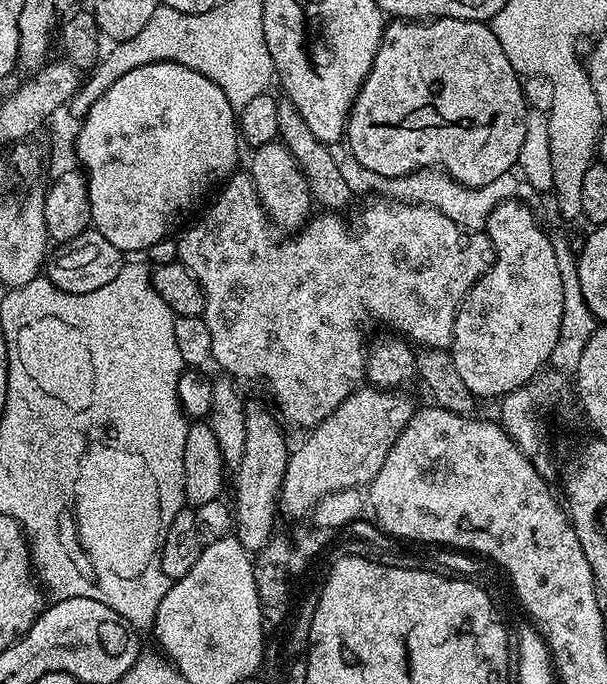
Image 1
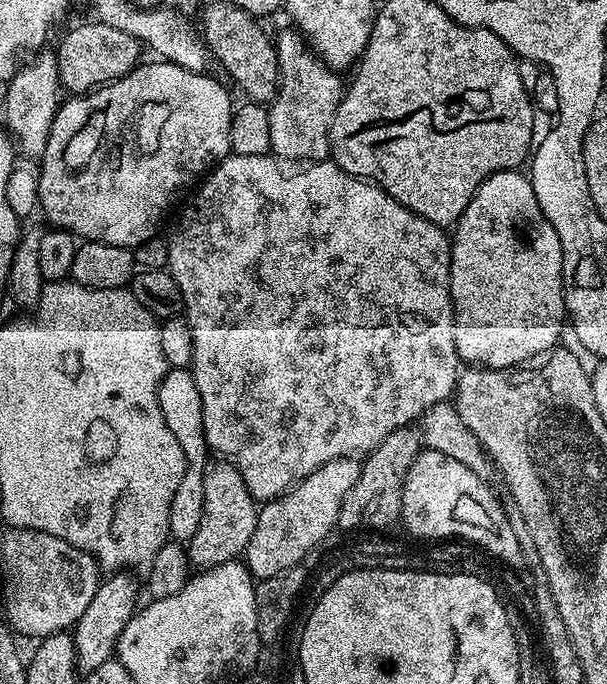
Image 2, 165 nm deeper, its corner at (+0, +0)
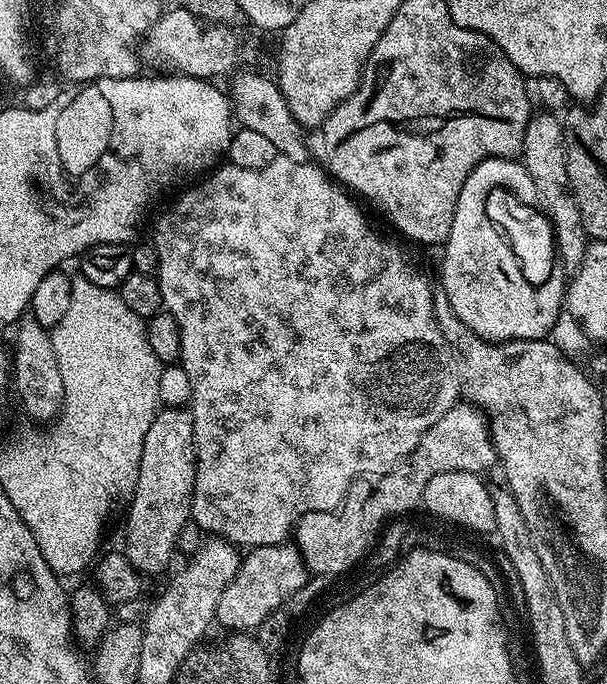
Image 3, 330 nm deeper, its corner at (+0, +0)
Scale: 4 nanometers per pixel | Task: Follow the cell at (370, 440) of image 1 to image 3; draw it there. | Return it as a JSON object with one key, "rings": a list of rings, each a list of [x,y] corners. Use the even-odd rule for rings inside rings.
{"rings":[[[295,543],[267,544],[253,548],[241,559],[238,574],[234,574],[230,586],[222,590],[222,598],[218,598],[216,607],[215,623],[224,628],[232,628],[228,630],[236,634],[259,629],[260,623],[271,612],[281,608],[298,590],[302,590],[309,579],[308,567],[304,565],[304,559]]]}

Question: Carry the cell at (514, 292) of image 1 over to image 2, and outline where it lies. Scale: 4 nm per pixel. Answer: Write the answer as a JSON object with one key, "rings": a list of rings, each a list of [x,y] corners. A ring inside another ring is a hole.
{"rings":[[[513,170],[510,172],[495,172],[490,178],[486,178],[482,182],[482,186],[478,186],[478,190],[474,194],[474,198],[470,198],[470,202],[466,206],[466,210],[460,215],[459,220],[454,225],[454,231],[450,236],[450,243],[452,245],[452,261],[450,262],[450,294],[452,295],[452,317],[456,325],[454,326],[454,346],[456,353],[460,355],[461,361],[468,366],[479,366],[482,368],[507,368],[509,370],[524,366],[533,358],[543,357],[545,354],[553,351],[561,343],[561,332],[566,327],[566,313],[564,311],[564,255],[562,254],[562,242],[558,242],[558,230],[554,230],[554,226],[550,226],[550,222],[542,214],[542,210],[538,206],[538,198],[534,198],[534,190],[532,189],[531,179],[527,175],[523,176],[523,171]],[[516,228],[528,228],[524,233],[520,233]],[[531,356],[536,356],[532,357]],[[529,359],[529,360],[528,360]]]}

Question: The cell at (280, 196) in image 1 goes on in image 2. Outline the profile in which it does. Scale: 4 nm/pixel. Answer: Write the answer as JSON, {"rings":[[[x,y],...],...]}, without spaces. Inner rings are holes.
{"rings":[[[295,30],[284,32],[274,40],[276,58],[280,67],[280,85],[268,108],[270,118],[270,146],[271,155],[281,161],[300,160],[299,162],[319,162],[329,159],[328,135],[330,126],[334,122],[334,114],[338,110],[341,98],[346,91],[345,81],[340,81],[341,73],[333,70],[320,61],[319,56],[308,47],[308,41]]]}

